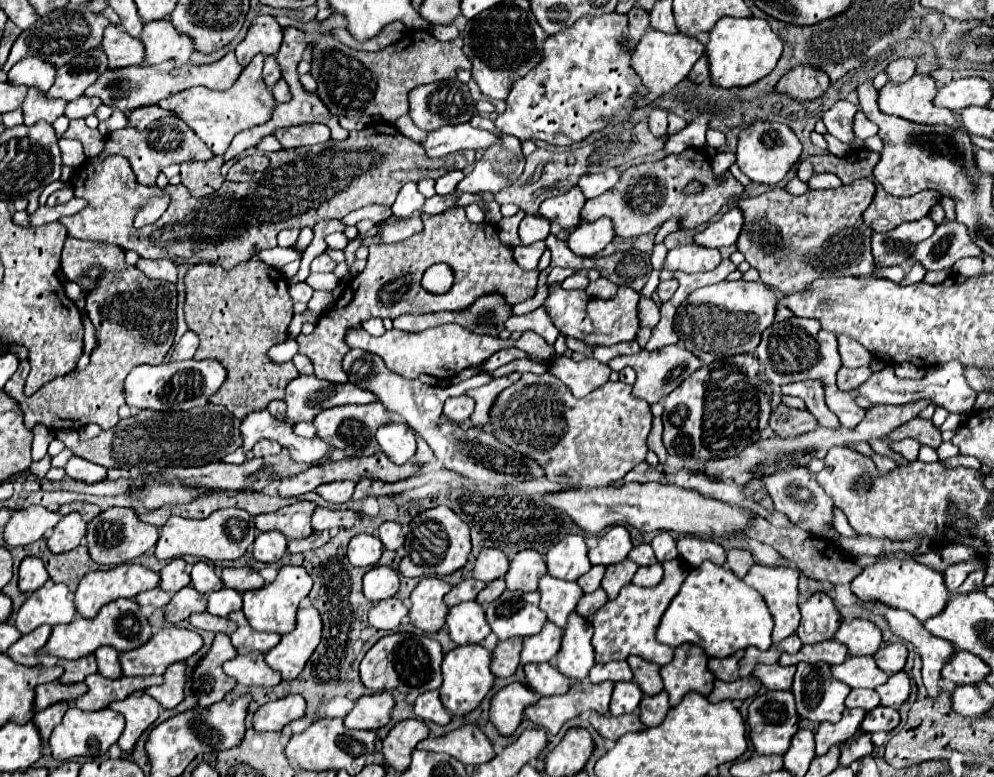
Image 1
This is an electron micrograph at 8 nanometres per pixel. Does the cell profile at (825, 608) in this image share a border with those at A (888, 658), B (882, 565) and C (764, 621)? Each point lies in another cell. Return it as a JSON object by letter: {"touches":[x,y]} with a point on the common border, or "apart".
{"A":"apart","B":"apart","C":"apart"}

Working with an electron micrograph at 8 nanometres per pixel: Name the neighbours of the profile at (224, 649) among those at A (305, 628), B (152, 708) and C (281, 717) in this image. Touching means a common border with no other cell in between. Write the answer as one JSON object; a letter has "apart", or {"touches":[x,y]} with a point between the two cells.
{"A":"apart","B":"apart","C":"apart"}

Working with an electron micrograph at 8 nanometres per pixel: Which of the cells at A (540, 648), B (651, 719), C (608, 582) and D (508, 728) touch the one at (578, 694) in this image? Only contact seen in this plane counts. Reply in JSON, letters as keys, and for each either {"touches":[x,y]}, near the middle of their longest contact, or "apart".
{"A":"apart","B":"apart","C":"apart","D":{"touches":[529,705]}}

